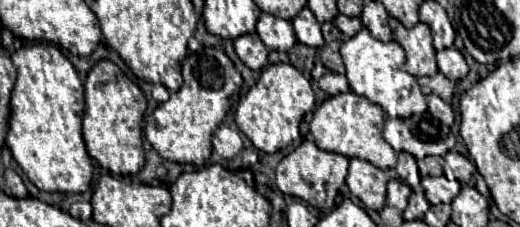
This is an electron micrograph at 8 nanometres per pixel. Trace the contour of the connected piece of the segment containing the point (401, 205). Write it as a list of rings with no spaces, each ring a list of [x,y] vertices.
[[[389,179],[389,185],[387,185],[387,205],[395,207],[399,211],[405,211],[409,195],[411,195],[411,189],[407,185],[399,183],[397,179]]]

